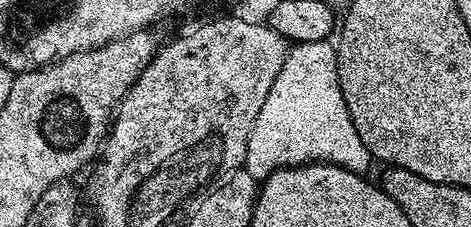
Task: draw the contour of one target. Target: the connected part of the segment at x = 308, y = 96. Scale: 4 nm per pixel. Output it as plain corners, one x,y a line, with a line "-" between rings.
329,40
290,45
283,68
265,93
263,108
259,108
259,116
249,133
245,166
255,176
268,176
274,170
287,166
304,166
315,162
361,168
357,166
363,165
365,158
367,159
367,151
361,145
357,130
353,127
351,108
345,102
345,90
337,77
336,45

